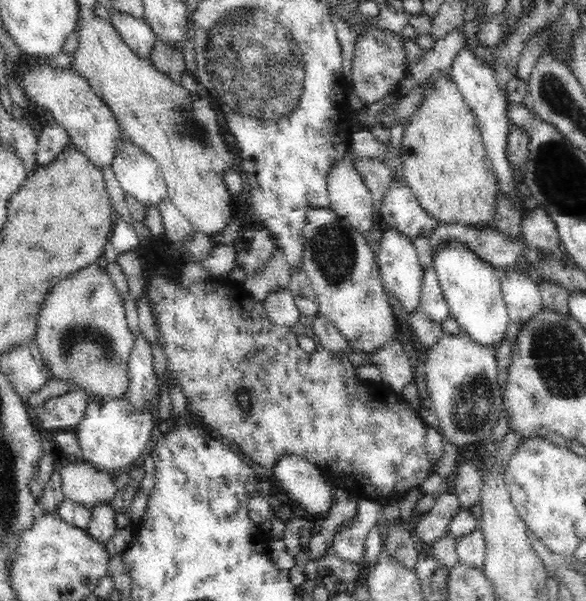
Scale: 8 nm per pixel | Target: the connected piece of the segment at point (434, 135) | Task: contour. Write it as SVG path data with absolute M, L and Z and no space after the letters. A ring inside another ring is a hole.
M435 72L434 77L435 89L407 118L401 140L405 181L434 226L458 223L476 229L492 227L499 186L477 125L477 116L454 80L440 72Z

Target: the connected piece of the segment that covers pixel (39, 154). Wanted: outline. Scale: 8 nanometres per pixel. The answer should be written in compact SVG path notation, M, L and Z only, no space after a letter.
M57 120L42 124L37 136L36 160L39 166L54 162L62 150L71 144L69 132Z

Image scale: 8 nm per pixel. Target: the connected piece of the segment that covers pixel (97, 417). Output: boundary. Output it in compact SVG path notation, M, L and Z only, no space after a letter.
M88 395L82 420L73 430L75 438L78 439L76 460L91 464L98 471L115 477L130 469L142 456L144 448L153 437L154 418L150 411L146 411L144 415L130 415L126 404L126 399L122 397Z

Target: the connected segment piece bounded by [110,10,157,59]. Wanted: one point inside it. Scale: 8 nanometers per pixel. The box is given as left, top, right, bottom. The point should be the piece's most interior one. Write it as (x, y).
(137, 33)

